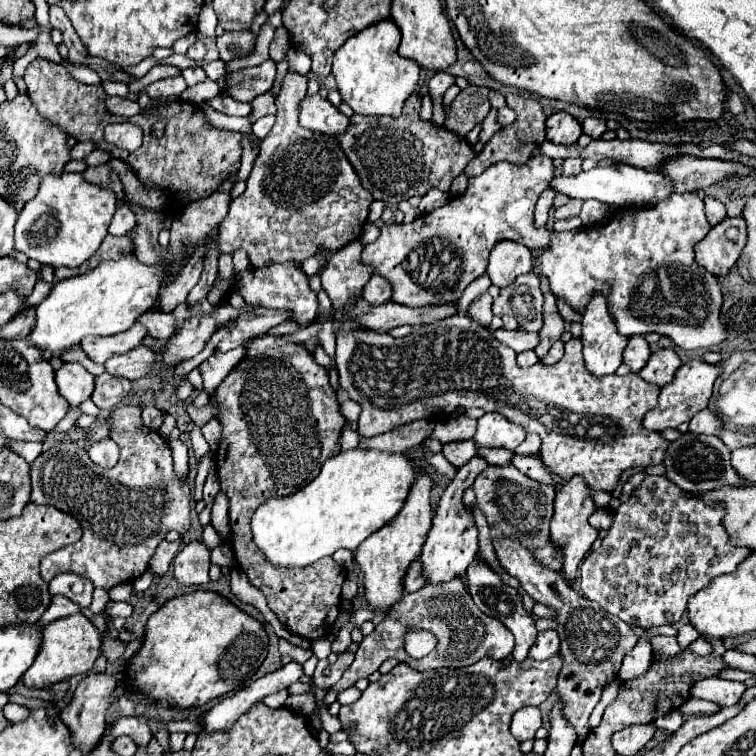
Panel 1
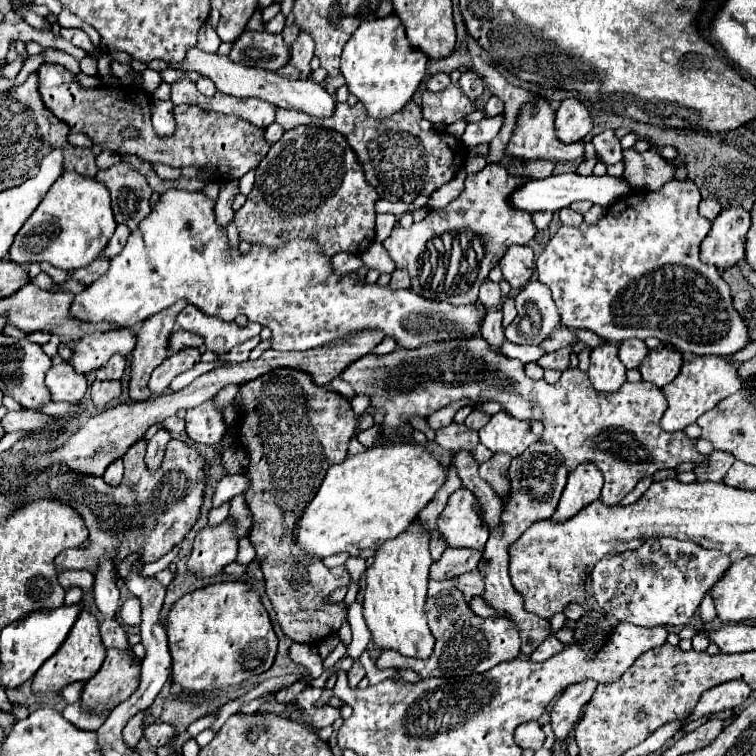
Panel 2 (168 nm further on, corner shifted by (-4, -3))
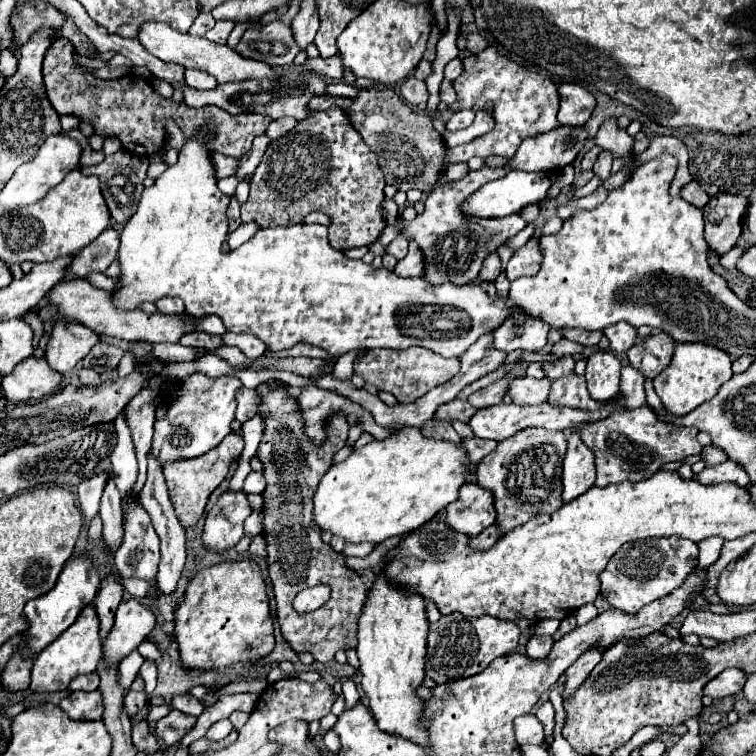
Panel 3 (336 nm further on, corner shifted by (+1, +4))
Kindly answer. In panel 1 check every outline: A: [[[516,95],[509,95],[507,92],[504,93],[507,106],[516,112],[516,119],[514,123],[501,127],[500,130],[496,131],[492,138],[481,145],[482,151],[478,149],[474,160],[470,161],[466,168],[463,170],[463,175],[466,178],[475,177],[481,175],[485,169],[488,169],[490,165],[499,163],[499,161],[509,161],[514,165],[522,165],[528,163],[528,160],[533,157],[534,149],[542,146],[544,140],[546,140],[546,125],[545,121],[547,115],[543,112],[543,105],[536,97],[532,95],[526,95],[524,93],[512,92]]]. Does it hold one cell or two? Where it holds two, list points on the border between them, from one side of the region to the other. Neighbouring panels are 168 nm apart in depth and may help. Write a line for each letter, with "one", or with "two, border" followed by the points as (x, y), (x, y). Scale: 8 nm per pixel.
A: one

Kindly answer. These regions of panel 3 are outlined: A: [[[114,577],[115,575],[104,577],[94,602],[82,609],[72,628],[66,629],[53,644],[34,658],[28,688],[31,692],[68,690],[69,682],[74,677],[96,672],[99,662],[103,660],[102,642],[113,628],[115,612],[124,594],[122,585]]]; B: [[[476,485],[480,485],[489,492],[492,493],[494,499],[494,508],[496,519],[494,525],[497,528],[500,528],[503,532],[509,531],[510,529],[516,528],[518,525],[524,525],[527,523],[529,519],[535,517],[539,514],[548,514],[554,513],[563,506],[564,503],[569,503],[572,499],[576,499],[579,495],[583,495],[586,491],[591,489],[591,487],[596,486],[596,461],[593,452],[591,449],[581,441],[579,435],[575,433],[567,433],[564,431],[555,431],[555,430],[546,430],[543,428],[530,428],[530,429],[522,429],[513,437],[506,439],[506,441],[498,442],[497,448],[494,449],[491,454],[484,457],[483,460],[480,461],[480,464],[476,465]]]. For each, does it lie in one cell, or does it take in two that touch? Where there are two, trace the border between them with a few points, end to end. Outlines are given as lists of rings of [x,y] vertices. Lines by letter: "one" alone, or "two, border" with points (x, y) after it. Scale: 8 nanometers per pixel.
A: two, border (93, 603), (99, 621), (99, 635), (102, 640)
B: two, border (567, 433), (564, 459), (561, 467), (561, 499), (564, 502)

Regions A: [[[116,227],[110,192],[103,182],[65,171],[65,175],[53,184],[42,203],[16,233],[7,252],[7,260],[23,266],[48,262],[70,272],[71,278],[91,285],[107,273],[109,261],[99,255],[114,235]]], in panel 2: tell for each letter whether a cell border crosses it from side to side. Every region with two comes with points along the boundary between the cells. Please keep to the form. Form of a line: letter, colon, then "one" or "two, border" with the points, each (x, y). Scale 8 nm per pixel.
A: two, border (98, 257), (84, 267), (71, 273)

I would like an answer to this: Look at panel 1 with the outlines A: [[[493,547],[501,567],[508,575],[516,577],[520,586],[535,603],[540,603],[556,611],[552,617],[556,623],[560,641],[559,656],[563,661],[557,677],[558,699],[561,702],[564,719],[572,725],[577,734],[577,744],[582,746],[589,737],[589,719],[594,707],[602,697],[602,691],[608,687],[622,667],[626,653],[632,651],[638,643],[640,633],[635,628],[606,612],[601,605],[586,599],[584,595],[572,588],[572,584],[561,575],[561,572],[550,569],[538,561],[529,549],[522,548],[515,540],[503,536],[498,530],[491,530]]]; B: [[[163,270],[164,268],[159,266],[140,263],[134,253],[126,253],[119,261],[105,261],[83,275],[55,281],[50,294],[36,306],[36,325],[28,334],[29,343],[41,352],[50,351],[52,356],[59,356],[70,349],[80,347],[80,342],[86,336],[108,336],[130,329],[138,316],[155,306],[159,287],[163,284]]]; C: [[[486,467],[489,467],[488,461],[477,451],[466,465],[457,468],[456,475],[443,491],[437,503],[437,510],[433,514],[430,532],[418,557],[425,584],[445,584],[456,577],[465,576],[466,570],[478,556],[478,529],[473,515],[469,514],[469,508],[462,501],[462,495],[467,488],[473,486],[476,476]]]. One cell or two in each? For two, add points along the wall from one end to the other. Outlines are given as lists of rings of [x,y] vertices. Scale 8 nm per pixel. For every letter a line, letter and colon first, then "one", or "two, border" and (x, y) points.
A: one
B: one
C: one

